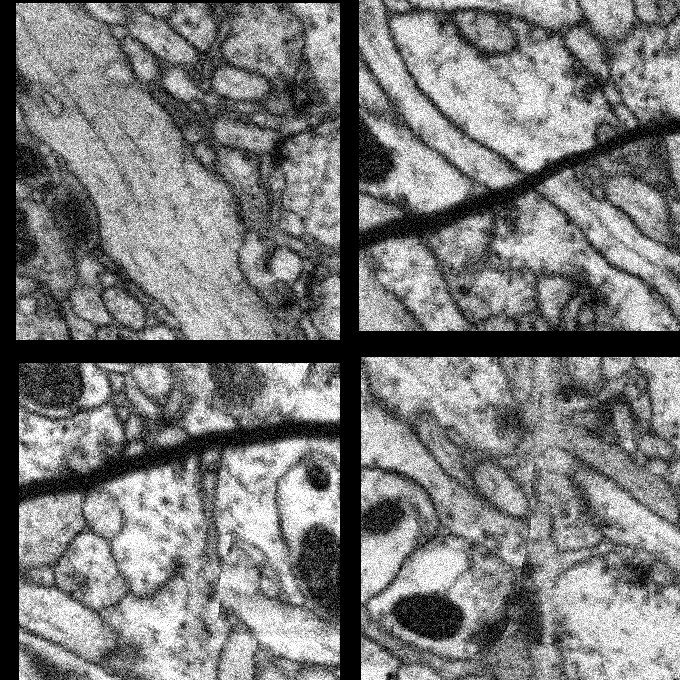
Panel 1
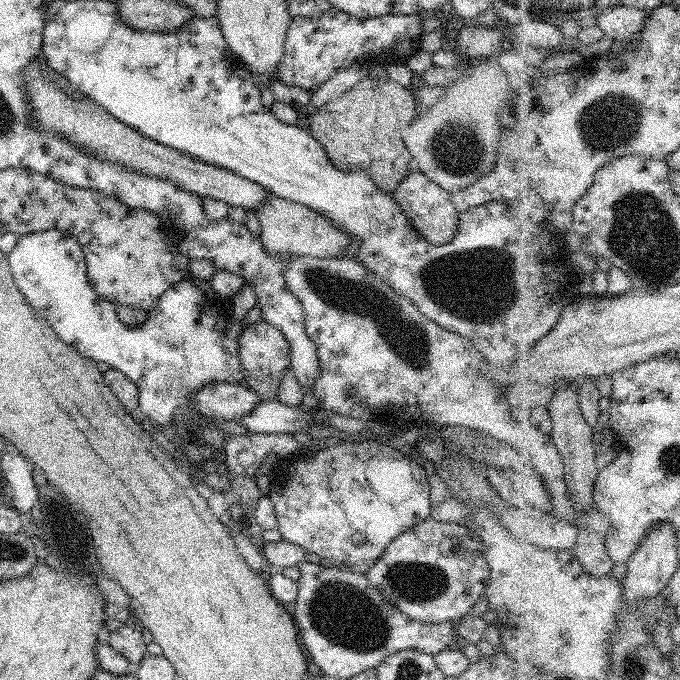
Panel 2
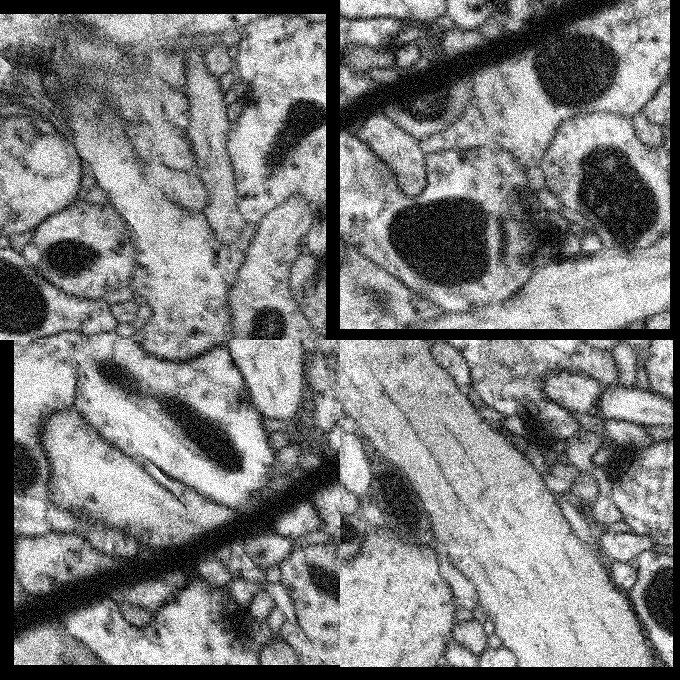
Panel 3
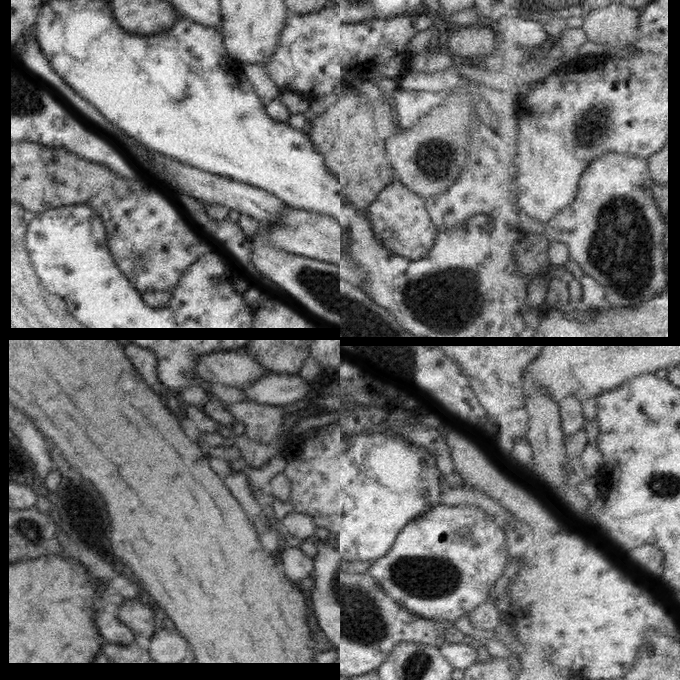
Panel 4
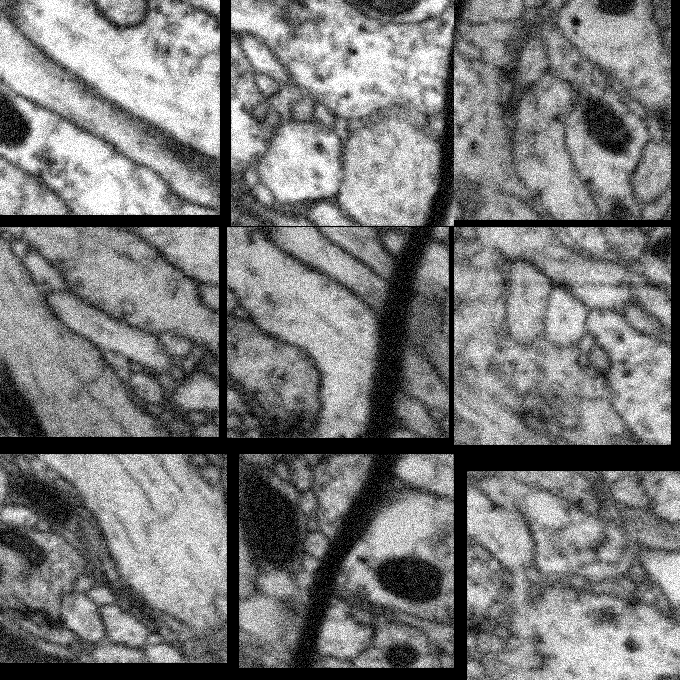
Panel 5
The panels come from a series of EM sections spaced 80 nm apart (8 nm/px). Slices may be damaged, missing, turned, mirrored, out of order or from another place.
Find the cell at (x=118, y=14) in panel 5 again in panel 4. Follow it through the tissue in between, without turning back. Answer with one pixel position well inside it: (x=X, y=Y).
(x=142, y=14)

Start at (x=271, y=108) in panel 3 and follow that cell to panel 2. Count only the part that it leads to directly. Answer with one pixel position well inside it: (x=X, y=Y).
(x=678, y=446)

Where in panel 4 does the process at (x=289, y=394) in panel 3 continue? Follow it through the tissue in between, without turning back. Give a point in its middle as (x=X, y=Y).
(x=253, y=13)

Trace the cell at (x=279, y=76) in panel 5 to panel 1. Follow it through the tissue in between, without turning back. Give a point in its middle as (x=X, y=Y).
(x=585, y=47)

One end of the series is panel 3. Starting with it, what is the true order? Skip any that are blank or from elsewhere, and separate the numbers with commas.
3, 2, 4, 1, 5

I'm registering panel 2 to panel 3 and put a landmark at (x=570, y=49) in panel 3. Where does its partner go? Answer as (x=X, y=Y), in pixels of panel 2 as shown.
(x=605, y=104)

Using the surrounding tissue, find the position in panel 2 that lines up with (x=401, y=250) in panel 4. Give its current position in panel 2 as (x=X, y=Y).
(x=425, y=239)

